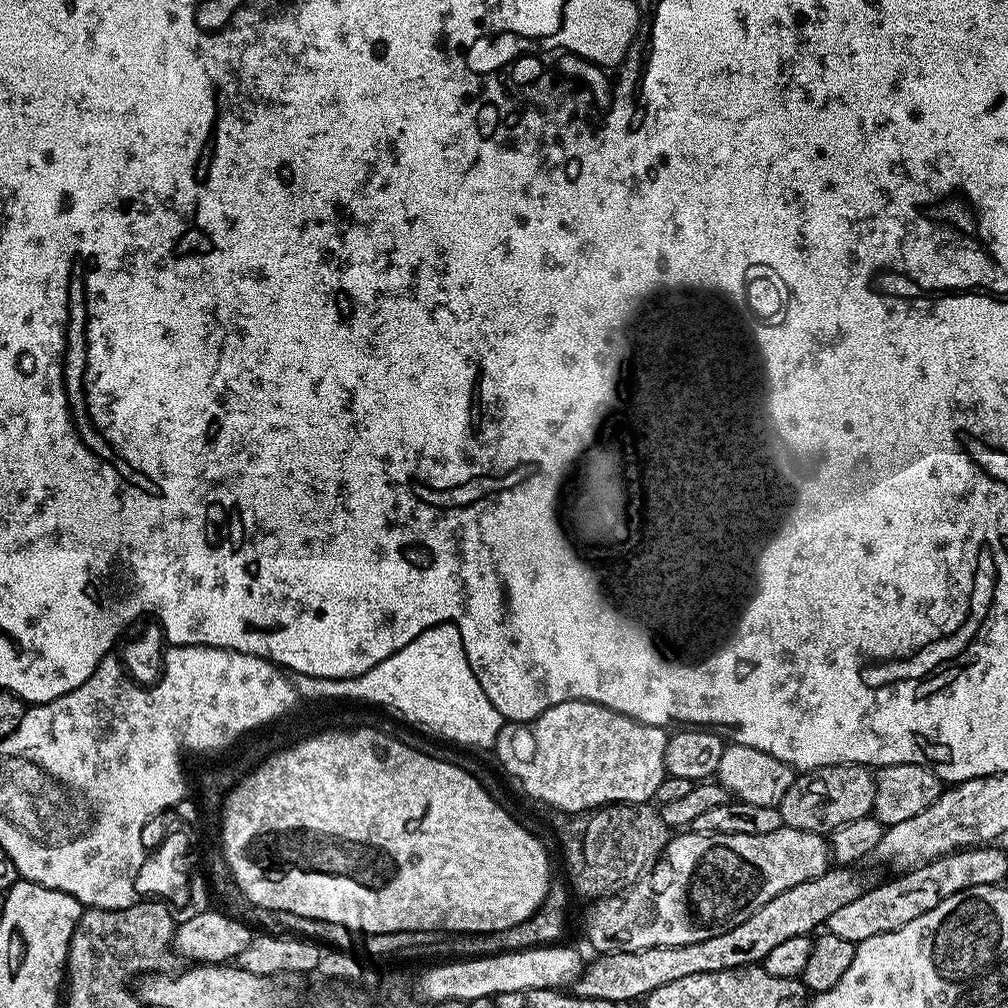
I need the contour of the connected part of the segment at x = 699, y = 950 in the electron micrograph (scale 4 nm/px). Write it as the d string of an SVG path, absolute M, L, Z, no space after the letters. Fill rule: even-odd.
M832 866L818 878L798 882L790 890L782 890L778 898L770 898L746 922L738 922L726 934L714 934L706 942L690 942L690 946L654 946L650 950L633 952L609 952L597 955L596 961L589 963L574 985L575 995L582 998L609 1000L618 1006L624 1006L627 1000L643 1001L650 990L666 986L666 982L675 982L678 978L687 978L690 974L714 974L731 968L756 966L764 961L766 954L786 942L786 938L798 938L815 933L816 927L827 925L830 914L849 902L854 902L866 890L866 883L852 866Z

